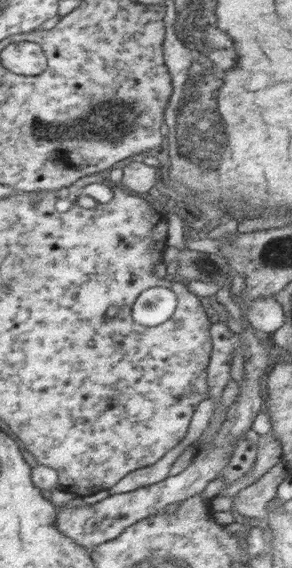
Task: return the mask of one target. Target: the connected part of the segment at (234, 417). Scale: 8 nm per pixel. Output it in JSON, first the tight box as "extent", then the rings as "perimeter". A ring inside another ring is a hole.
{"extent":[56,325,270,552],"perimeter":[[[252,325],[244,328],[245,330],[239,334],[239,338],[241,338],[243,350],[241,354],[246,360],[244,362],[245,382],[231,408],[226,412],[225,424],[219,428],[217,436],[212,438],[204,449],[196,452],[195,457],[183,472],[170,476],[162,482],[131,492],[108,495],[105,499],[92,505],[83,504],[59,509],[56,522],[59,532],[91,552],[96,546],[117,538],[128,526],[164,512],[169,504],[180,503],[192,496],[199,495],[215,479],[215,476],[218,476],[220,470],[228,464],[228,460],[230,460],[228,456],[235,450],[236,442],[245,435],[257,414],[266,407],[264,381],[270,370],[267,367],[269,351],[266,350],[265,344],[262,344],[259,332]]]}

